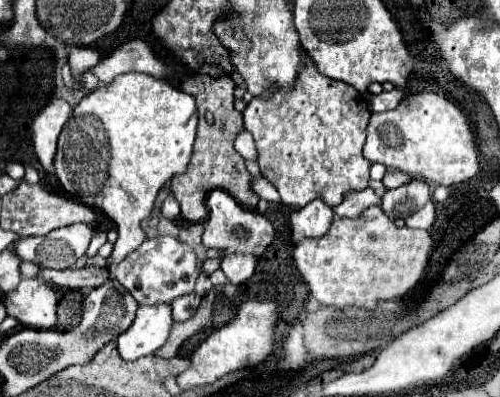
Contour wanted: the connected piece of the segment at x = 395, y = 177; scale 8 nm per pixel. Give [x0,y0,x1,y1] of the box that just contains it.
[383,171,411,189]

